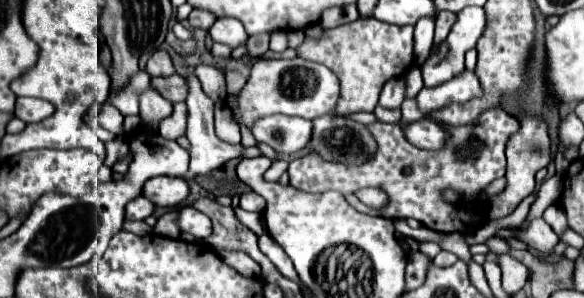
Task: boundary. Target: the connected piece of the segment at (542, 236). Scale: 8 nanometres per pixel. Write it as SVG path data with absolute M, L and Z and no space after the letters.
M532 218L528 222L528 228L500 228L496 234L502 238L516 238L530 248L544 252L550 252L558 244L558 234L544 218Z

